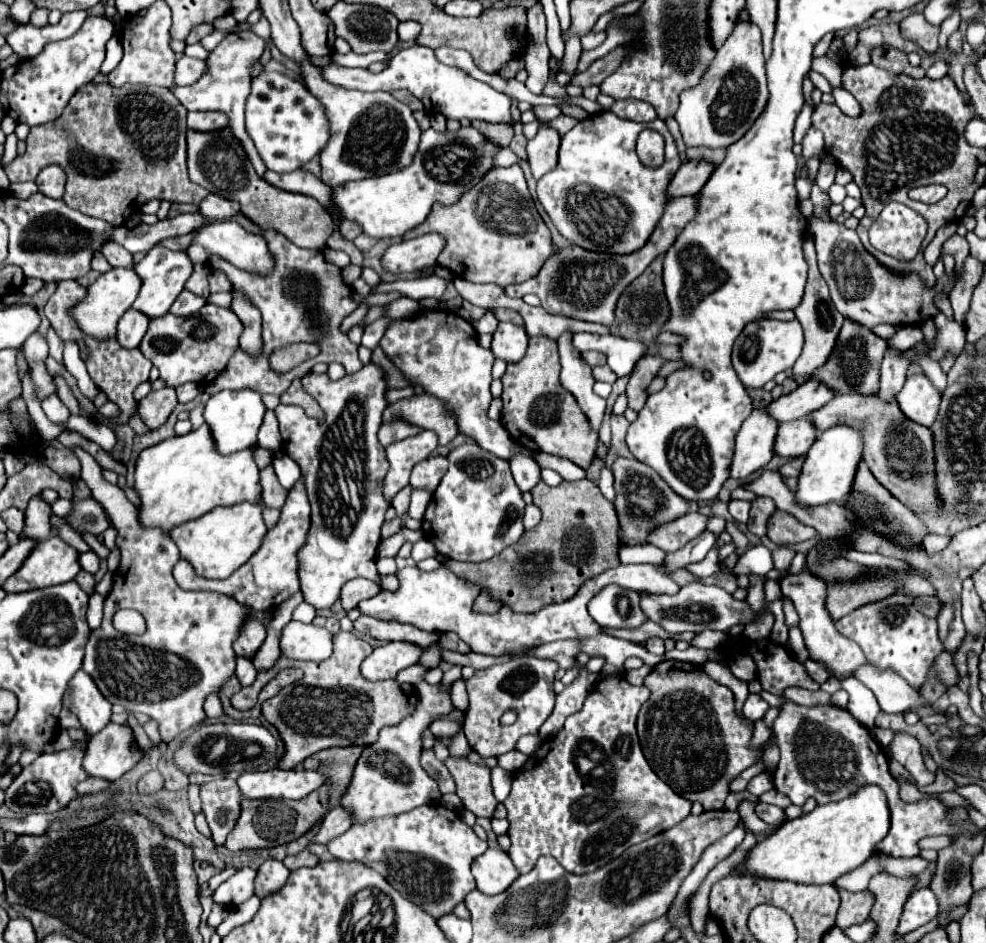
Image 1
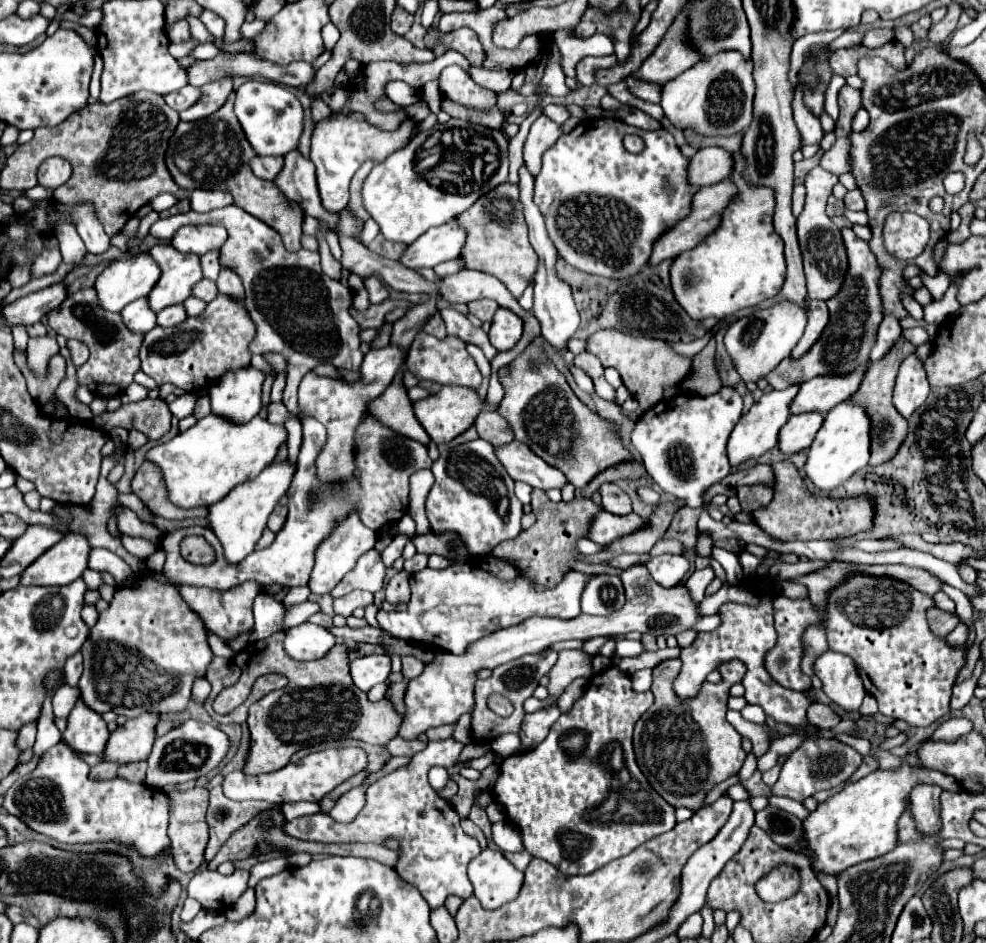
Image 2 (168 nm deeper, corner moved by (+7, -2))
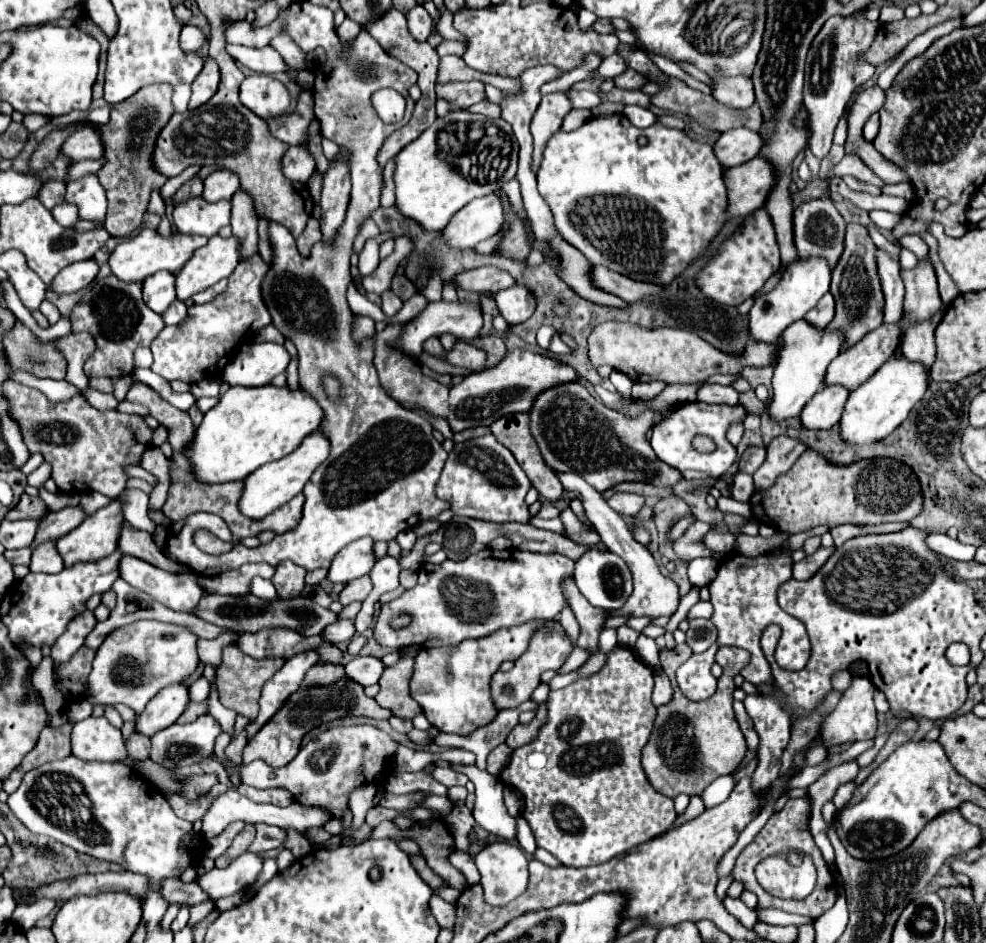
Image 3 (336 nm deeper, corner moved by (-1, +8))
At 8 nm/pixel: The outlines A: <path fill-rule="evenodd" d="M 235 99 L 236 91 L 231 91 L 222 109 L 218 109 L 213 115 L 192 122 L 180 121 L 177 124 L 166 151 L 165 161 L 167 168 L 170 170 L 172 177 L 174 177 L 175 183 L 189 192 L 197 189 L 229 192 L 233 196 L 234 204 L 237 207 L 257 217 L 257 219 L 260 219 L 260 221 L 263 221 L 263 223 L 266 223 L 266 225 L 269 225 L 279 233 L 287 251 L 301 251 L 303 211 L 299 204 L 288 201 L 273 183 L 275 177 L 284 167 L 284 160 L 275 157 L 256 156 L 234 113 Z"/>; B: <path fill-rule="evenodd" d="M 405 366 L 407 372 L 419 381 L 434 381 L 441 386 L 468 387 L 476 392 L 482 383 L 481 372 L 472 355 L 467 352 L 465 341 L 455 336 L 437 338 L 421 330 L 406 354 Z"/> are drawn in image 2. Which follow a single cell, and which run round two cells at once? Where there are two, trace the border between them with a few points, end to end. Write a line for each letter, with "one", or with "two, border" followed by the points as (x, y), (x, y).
A: two, border (255, 156), (249, 160), (251, 171), (260, 178), (272, 181)
B: one

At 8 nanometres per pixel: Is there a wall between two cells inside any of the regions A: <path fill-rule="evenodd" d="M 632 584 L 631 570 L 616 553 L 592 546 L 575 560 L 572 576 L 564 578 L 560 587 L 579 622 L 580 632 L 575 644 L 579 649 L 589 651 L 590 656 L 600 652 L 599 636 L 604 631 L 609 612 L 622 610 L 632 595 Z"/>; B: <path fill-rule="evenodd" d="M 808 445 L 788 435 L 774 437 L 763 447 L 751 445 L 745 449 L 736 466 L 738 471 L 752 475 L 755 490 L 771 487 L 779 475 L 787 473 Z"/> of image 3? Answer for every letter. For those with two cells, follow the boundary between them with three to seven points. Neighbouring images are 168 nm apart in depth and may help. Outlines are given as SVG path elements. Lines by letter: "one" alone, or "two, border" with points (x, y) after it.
A: two, border (572, 576), (571, 578), (578, 591), (594, 606), (605, 609), (608, 612)
B: two, border (765, 445), (765, 457), (752, 476)

